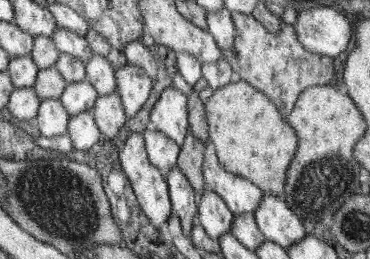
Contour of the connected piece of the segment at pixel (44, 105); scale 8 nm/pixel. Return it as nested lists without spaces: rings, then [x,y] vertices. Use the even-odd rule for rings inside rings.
[[[40,99],[40,105],[37,109],[34,124],[39,127],[41,134],[51,138],[52,136],[59,134],[67,134],[68,122],[70,114],[65,110],[60,99]]]

